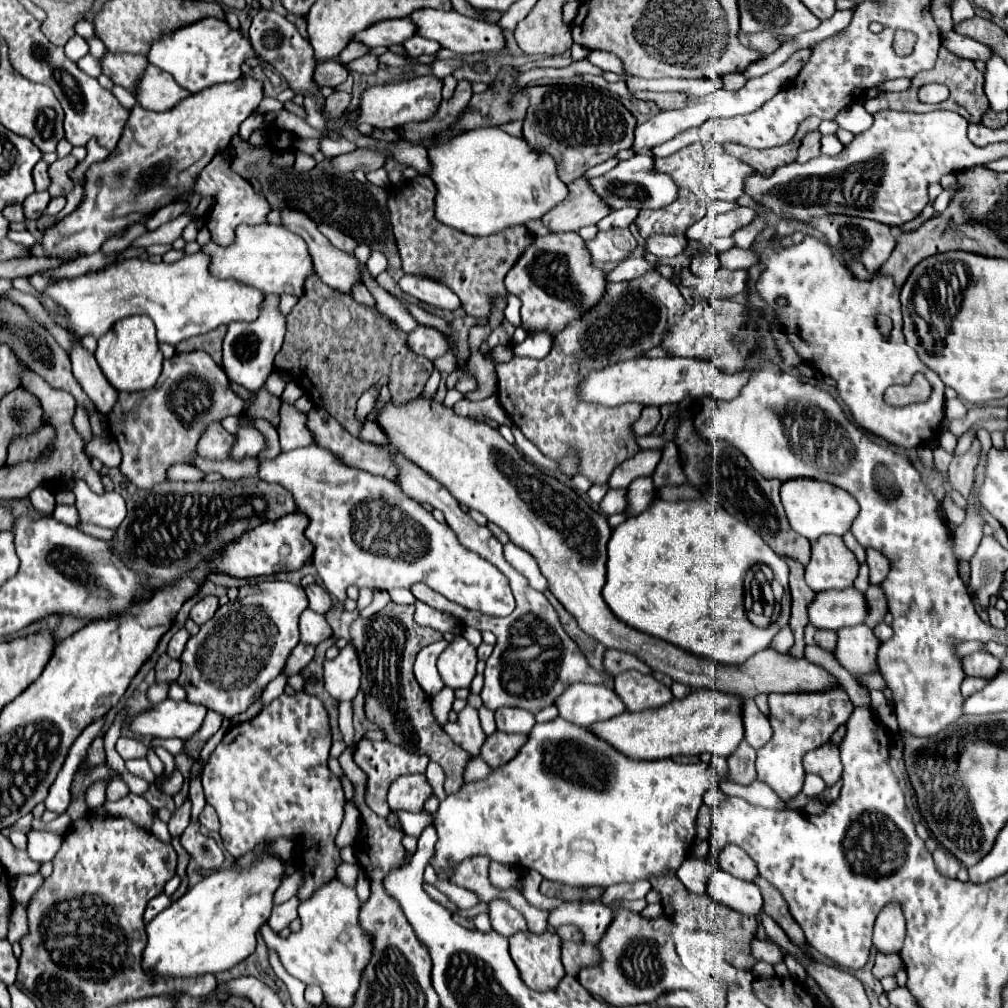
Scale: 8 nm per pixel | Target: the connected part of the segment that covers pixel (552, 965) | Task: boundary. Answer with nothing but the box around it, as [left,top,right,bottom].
[509,933,565,991]

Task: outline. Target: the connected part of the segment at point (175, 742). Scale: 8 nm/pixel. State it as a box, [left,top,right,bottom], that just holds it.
[151,738,185,755]

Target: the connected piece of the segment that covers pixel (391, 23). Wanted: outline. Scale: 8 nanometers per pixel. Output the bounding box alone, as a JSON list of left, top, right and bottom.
[355,17,417,47]

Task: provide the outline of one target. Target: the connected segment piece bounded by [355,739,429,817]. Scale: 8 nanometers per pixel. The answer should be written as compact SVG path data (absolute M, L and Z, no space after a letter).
M361 739L355 745L355 763L367 773L367 793L365 801L367 805L381 817L387 817L389 807L387 807L387 791L391 781L395 781L401 775L411 775L411 773L425 773L429 759L419 753L411 753L407 749L401 749L401 745L393 745L389 741L371 741L371 739Z

